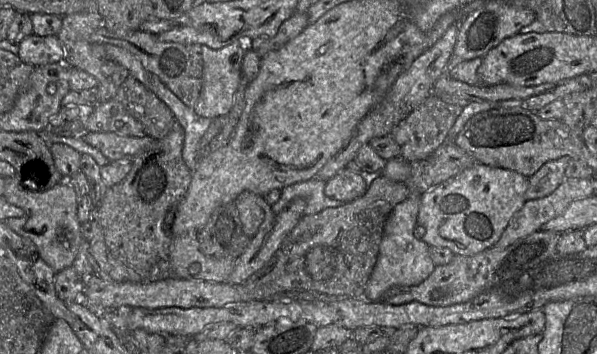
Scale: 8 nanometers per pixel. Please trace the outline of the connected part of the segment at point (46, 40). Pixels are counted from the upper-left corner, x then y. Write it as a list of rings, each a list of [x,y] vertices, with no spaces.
[[[30,35],[18,44],[17,56],[33,67],[64,61],[64,50],[57,36]]]

